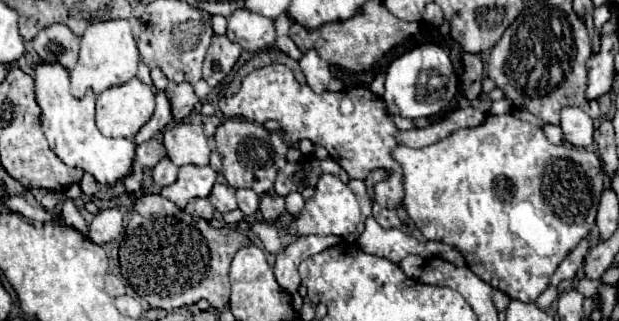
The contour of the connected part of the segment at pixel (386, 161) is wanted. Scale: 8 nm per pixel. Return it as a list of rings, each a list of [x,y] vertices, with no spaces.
[[[269,65],[255,69],[243,79],[243,85],[237,95],[219,99],[219,109],[225,117],[241,117],[247,121],[265,123],[275,119],[281,123],[285,135],[297,143],[311,139],[315,145],[321,145],[329,155],[349,173],[351,179],[361,179],[377,167],[391,169],[391,177],[375,183],[375,201],[381,207],[395,209],[403,201],[403,169],[395,163],[391,151],[399,145],[399,129],[393,123],[393,115],[387,111],[387,103],[381,97],[371,93],[365,87],[355,87],[339,93],[315,93],[309,85],[299,85],[285,65]]]

